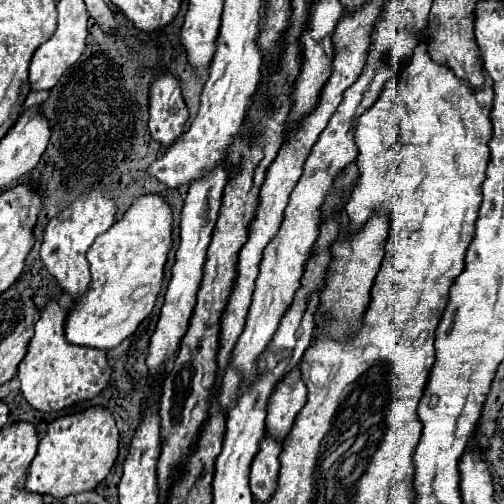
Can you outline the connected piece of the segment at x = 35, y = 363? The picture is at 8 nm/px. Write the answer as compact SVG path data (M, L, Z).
M48 299L40 311L40 319L34 325L34 337L28 343L26 357L18 369L20 391L26 401L38 411L60 411L84 399L96 397L110 381L112 367L102 349L80 347L66 341L64 325L68 319L68 309L62 309L56 299Z

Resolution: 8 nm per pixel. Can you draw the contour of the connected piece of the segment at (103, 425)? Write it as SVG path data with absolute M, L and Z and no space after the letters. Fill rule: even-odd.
M88 407L48 423L44 437L40 439L38 453L28 469L26 489L32 493L48 493L62 499L72 493L92 491L112 469L118 457L118 427L112 413L102 407Z

